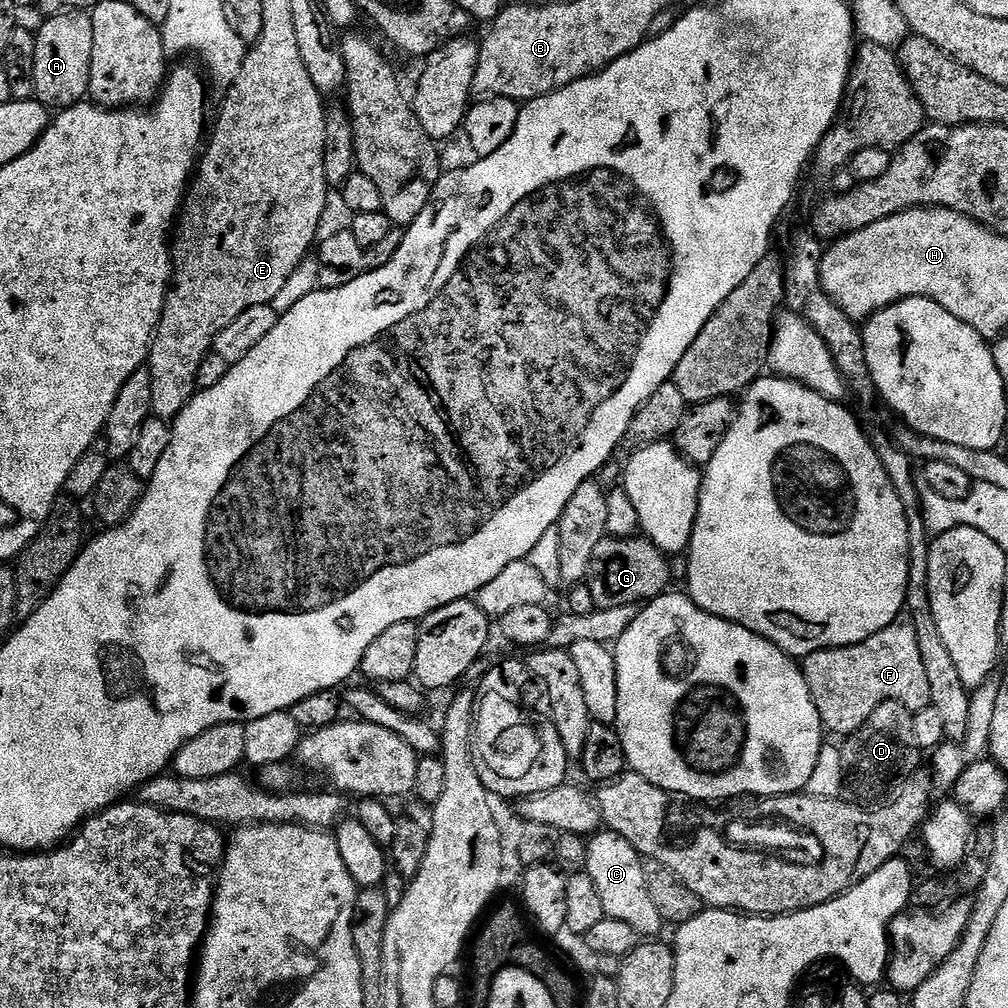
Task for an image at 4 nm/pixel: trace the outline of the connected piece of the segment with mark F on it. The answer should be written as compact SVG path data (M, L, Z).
M902 614L890 626L878 630L870 638L857 644L847 644L844 648L823 648L817 652L807 653L803 657L802 667L806 686L810 686L810 698L814 698L814 706L820 715L820 723L829 733L832 732L839 738L847 738L857 732L887 700L897 700L904 704L912 713L923 708L932 707L930 702L930 681L926 679L926 669L922 663L922 653L918 650L918 633L914 631L914 622Z

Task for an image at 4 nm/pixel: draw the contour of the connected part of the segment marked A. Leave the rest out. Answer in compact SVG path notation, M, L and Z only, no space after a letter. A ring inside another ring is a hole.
M63 12L47 17L43 23L41 28L35 29L36 99L49 110L73 108L88 96L90 58L94 54L94 22L88 12Z

